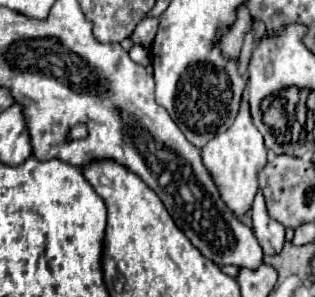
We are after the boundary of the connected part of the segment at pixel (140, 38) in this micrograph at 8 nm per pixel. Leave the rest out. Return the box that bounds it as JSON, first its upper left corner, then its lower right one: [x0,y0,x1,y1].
[130,18,158,50]

